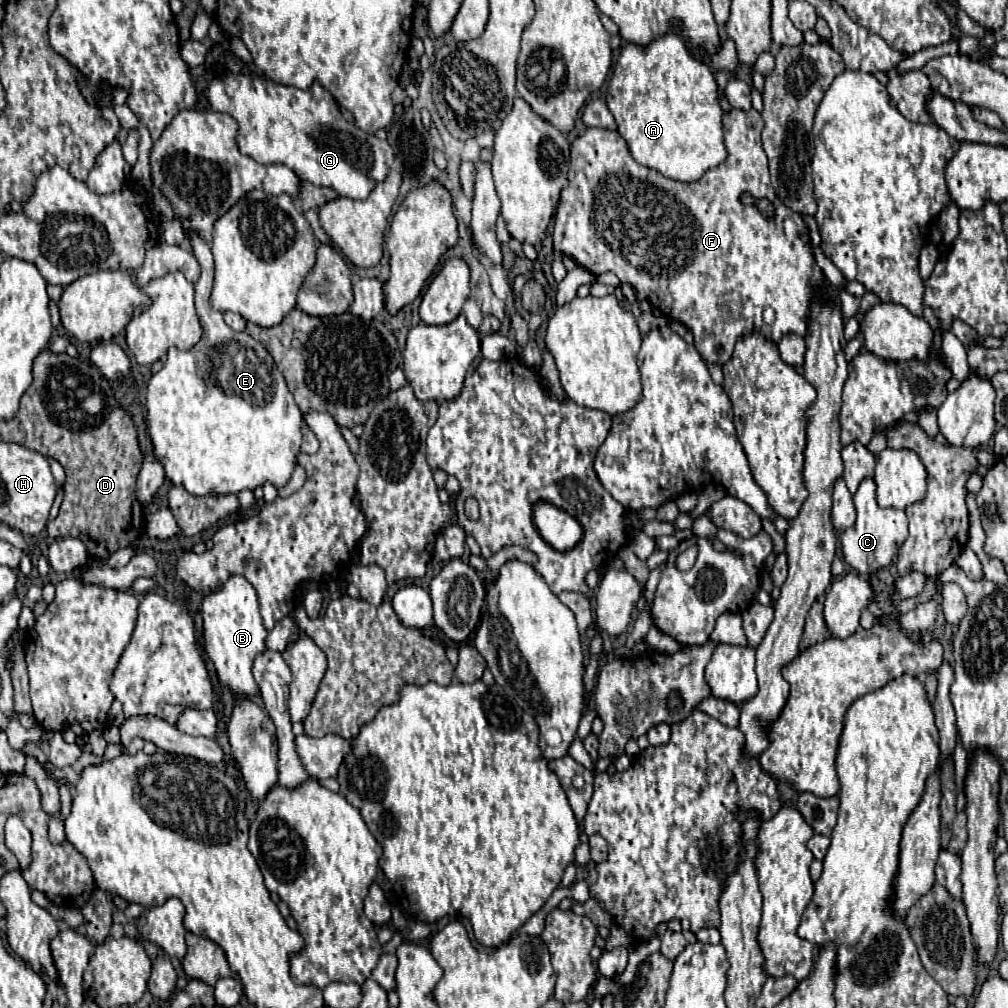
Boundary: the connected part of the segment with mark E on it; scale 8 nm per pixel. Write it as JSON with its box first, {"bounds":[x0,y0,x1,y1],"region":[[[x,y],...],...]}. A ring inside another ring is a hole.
{"bounds":[146,230,302,496],"region":[[[186,230],[186,238],[200,264],[200,278],[196,282],[196,312],[204,330],[202,340],[190,350],[168,350],[168,358],[160,372],[148,382],[146,394],[146,424],[154,444],[154,452],[162,462],[166,476],[174,484],[182,484],[194,496],[222,496],[238,494],[242,490],[256,490],[270,482],[278,490],[284,488],[298,464],[302,444],[302,412],[296,406],[284,376],[276,368],[266,348],[246,332],[232,332],[222,318],[222,312],[210,308],[210,290],[214,284],[214,262],[210,244],[196,232]]]}

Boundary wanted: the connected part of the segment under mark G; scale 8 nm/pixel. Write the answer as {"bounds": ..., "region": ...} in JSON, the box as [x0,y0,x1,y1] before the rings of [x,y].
{"bounds":[206,74,394,200],"region":[[[230,74],[214,78],[206,90],[206,96],[216,112],[228,112],[240,124],[238,148],[242,154],[248,154],[260,164],[284,164],[290,170],[294,170],[302,180],[312,182],[316,186],[334,188],[340,196],[354,200],[368,198],[374,186],[386,180],[394,162],[392,146],[386,140],[378,140],[374,134],[366,134],[348,120],[344,120],[332,94],[326,92],[318,82],[314,82],[308,90],[302,92],[292,86],[282,86],[272,80],[264,80],[258,74]]]}

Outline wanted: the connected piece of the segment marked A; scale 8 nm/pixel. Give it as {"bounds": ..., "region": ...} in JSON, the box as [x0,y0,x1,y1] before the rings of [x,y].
{"bounds":[606,34,726,182],"region":[[[666,34],[646,48],[622,46],[606,92],[606,104],[636,162],[666,178],[696,182],[706,170],[726,160],[722,108],[716,90],[710,68],[694,60],[676,34]]]}

